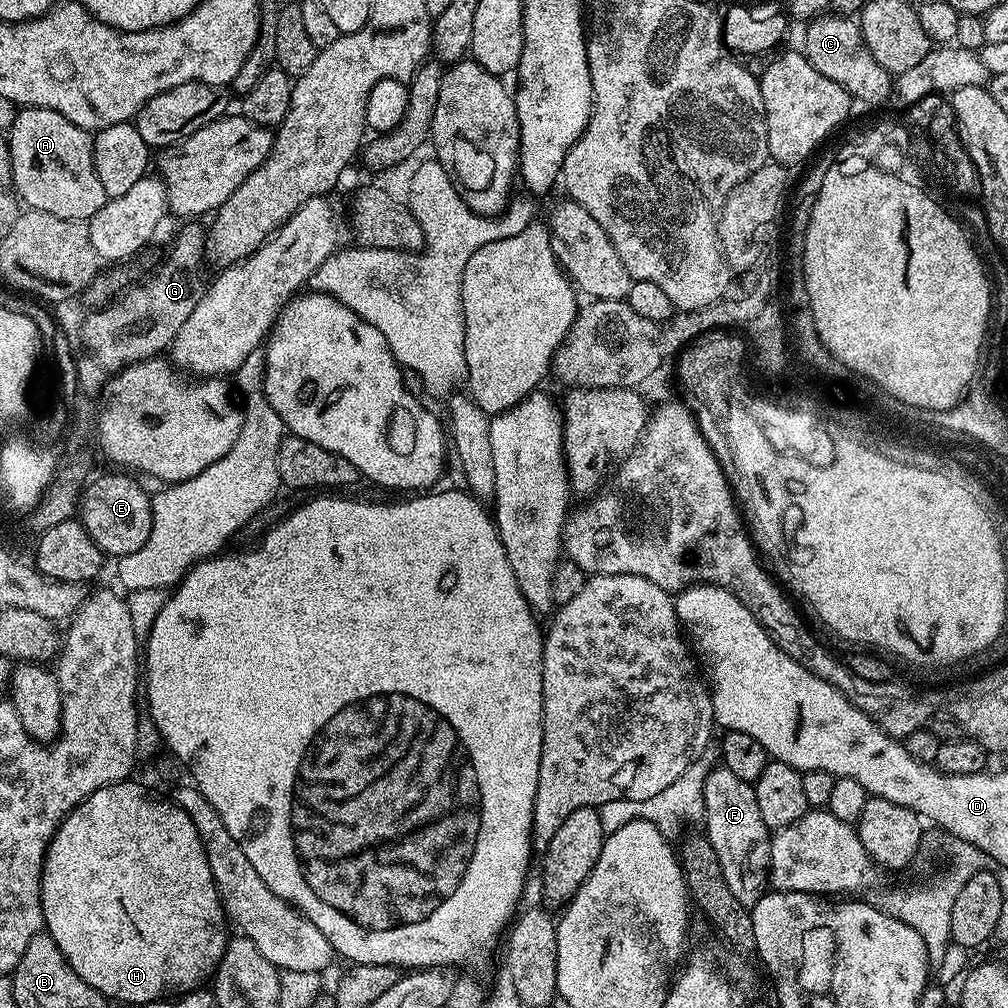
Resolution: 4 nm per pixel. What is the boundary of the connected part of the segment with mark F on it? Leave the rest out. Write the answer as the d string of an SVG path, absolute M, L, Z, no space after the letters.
M722 766L713 767L704 780L704 819L703 831L706 833L710 846L714 846L714 854L718 854L719 865L725 874L725 880L742 906L752 909L762 899L768 883L768 841L770 829L762 822L762 813L758 811L758 798L753 785L742 782L731 770Z

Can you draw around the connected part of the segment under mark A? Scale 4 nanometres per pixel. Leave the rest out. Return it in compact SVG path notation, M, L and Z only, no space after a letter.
M21 107L6 133L12 167L11 187L31 211L87 222L110 198L98 182L92 153L93 133L74 126L54 110Z

